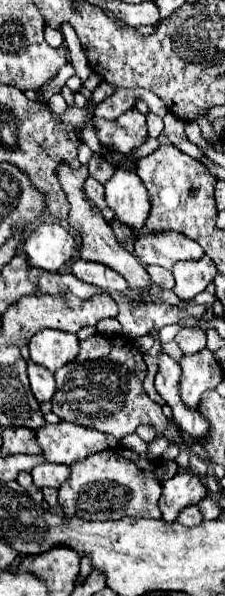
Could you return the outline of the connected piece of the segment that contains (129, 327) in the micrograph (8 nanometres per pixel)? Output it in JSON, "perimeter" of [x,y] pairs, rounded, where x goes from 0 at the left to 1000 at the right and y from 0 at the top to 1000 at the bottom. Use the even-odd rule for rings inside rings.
{"perimeter":[[[489,488],[533,512],[524,539],[551,549],[551,562],[604,569],[622,562],[667,562],[684,552],[720,552],[747,542],[800,542],[836,532],[898,539],[916,532],[916,512],[756,512],[756,508],[640,508],[596,512],[569,498],[524,488]]]}

